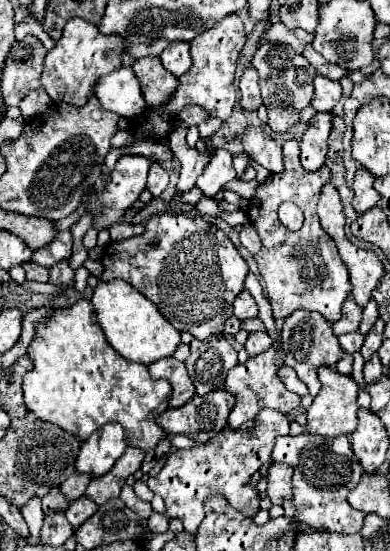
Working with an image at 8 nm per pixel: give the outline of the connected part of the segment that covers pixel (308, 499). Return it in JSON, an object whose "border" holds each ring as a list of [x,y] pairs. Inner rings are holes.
{"border":[[[280,436],[274,444],[272,452],[274,462],[290,464],[294,472],[294,504],[296,504],[296,518],[308,526],[322,528],[326,526],[330,532],[342,534],[356,534],[362,530],[364,514],[352,510],[346,502],[348,492],[360,482],[360,464],[352,456],[352,448],[346,436],[336,440],[324,440],[320,436]]]}

